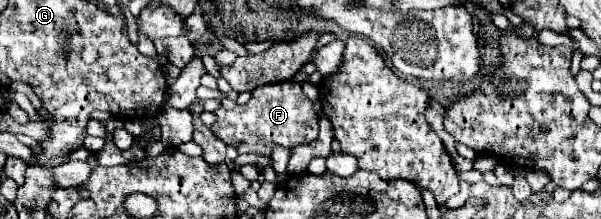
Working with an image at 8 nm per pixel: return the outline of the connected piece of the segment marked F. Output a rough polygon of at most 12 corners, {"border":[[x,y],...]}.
{"border":[[300,82],[220,106],[210,132],[238,154],[316,140],[320,102]]}

